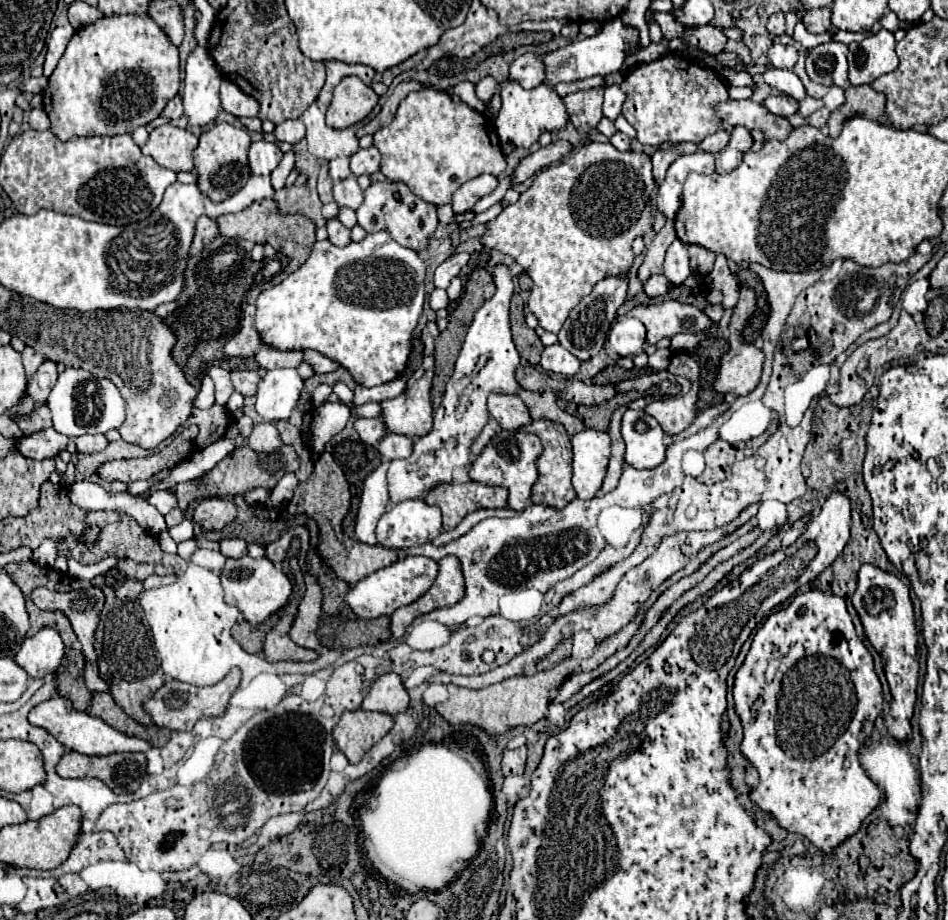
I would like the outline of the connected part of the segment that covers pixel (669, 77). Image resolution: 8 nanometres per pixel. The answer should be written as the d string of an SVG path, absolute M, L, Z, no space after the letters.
M668 53L656 61L636 65L626 75L628 77L620 85L626 93L622 115L636 129L636 139L642 145L658 147L666 141L700 143L706 135L720 129L720 119L714 115L714 103L728 101L728 91L720 77L702 63Z

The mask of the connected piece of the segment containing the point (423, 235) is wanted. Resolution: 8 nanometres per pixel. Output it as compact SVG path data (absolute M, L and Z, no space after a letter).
M384 181L384 183L372 183L364 191L364 201L356 211L358 215L358 225L366 233L376 233L376 231L388 231L394 241L398 241L404 247L410 247L414 251L420 251L426 247L428 237L434 233L438 225L436 217L436 207L422 201L416 197L404 183L394 183L394 181Z

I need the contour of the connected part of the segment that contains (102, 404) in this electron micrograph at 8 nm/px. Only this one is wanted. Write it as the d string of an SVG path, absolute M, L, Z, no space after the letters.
M66 367L66 371L60 373L58 383L50 391L46 405L52 413L54 429L68 437L80 437L86 433L106 433L110 429L118 429L124 423L124 399L116 385L84 369Z

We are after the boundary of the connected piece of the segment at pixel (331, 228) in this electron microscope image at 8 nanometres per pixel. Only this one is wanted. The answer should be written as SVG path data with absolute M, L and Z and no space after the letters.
M328 219L326 229L328 229L328 241L334 243L336 247L344 247L350 243L350 231L338 219Z

